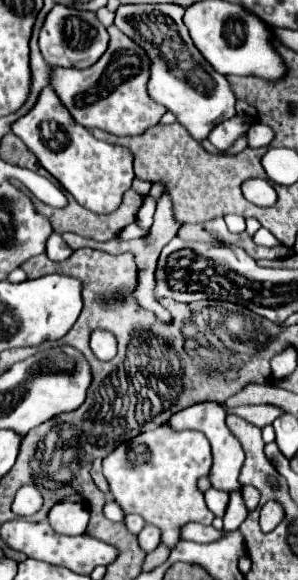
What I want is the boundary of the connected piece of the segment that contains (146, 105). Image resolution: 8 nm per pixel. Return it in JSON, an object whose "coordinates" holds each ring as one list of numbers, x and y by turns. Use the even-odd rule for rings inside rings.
{"coordinates":[[109,26,109,36,109,48,97,64,87,70,53,68,51,84,71,116,85,128,101,128,117,136,143,134,147,128,159,124,161,116,167,112,167,108,157,104,147,92,151,60,147,52,117,26]]}

